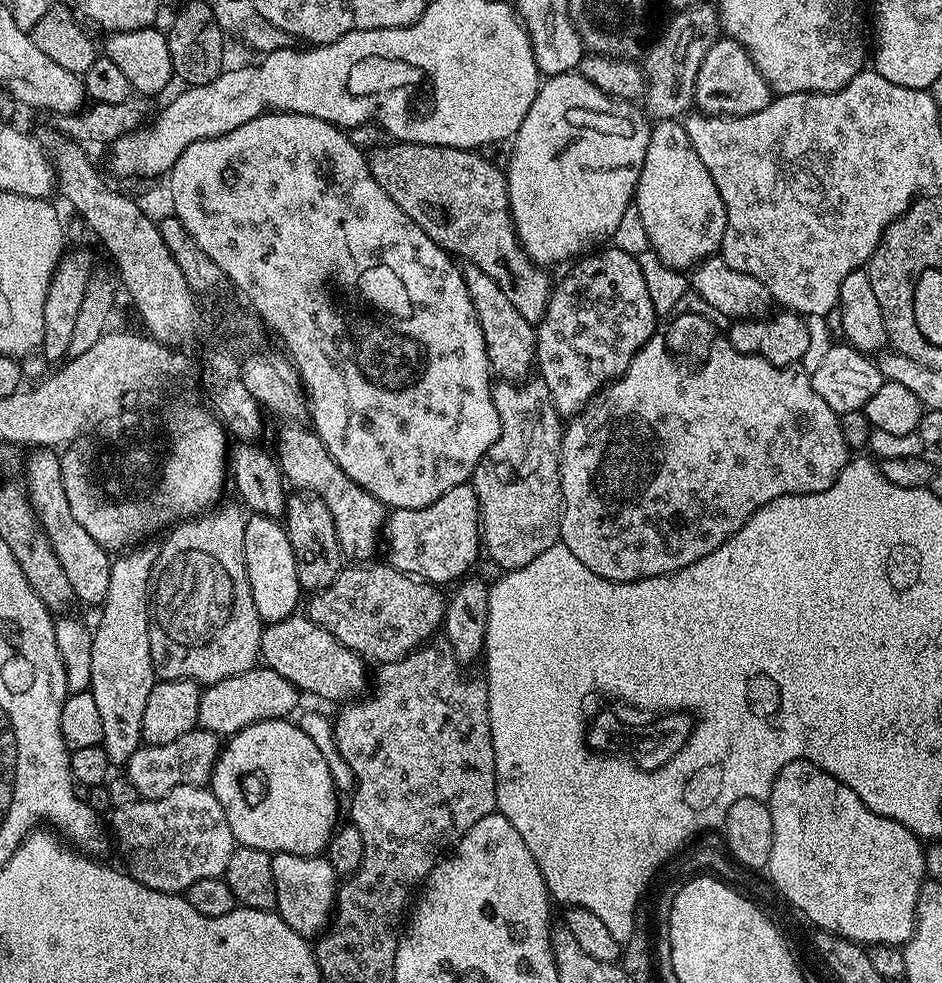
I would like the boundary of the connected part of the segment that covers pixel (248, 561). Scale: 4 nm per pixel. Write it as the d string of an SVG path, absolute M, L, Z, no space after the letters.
M249 515L244 522L244 565L250 578L250 594L254 598L254 610L258 610L265 625L293 615L300 604L302 589L298 582L298 570L294 570L294 550L290 550L290 538L283 523L269 516Z

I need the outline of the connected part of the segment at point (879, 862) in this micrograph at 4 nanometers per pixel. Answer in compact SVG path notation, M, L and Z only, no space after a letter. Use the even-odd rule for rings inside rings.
M808 760L790 762L776 775L772 793L768 796L766 803L770 810L770 822L774 822L774 846L770 850L766 872L767 875L772 875L771 887L779 895L781 892L810 923L817 924L815 927L819 931L833 932L835 936L841 936L843 940L853 940L855 944L863 946L903 946L908 943L908 939L912 937L916 929L916 907L920 897L920 888L926 883L924 867L926 848L921 837L906 826L882 814L874 814L874 810L870 810L866 802L862 802L862 798L858 798L858 794L850 790L850 786L838 782L838 778L834 778L826 770L822 770L817 764L812 764Z

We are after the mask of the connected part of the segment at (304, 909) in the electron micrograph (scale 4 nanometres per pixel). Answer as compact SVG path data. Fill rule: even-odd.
M277 852L272 856L274 866L274 890L276 891L275 912L280 915L282 922L290 926L299 936L305 938L316 938L327 929L332 913L336 907L336 890L338 877L334 866L323 856L299 856L298 854L286 854Z

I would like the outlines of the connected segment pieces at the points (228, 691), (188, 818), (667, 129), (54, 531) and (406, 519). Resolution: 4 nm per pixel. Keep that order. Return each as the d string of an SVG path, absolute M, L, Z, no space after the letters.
M257 666L246 670L242 674L234 674L234 678L222 678L222 682L209 684L200 693L198 702L198 725L203 731L213 732L215 736L227 738L235 732L246 730L246 726L254 726L263 720L283 720L291 717L296 703L302 699L301 693L282 674L263 666Z
M199 784L174 786L162 798L138 798L121 808L113 807L110 819L110 832L115 847L120 847L128 875L159 892L184 894L202 878L223 877L230 854L237 847L218 798L211 787Z
M679 119L652 124L652 137L646 152L646 162L642 164L642 174L638 178L634 209L645 227L649 249L656 252L666 266L691 270L719 253L722 238L726 234L726 206L722 202L722 194L718 194L718 186L714 186L714 178L710 178L710 170L706 170L694 146L690 146L690 138L686 138L686 130Z
M37 447L29 452L30 454L27 453L24 462L24 478L28 485L28 497L40 518L40 525L48 531L50 542L58 554L58 562L62 562L62 570L66 570L66 582L70 582L72 595L79 603L81 600L84 604L103 605L106 592L110 590L112 560L109 549L102 547L98 542L94 542L94 538L90 538L90 534L86 534L86 529L78 526L78 521L74 519L74 514L70 511L70 501L66 499L66 486L62 482L60 456L51 447Z
M471 483L459 484L430 506L391 509L384 522L382 544L388 547L387 563L418 580L445 586L467 577L472 563L482 556L478 494Z

